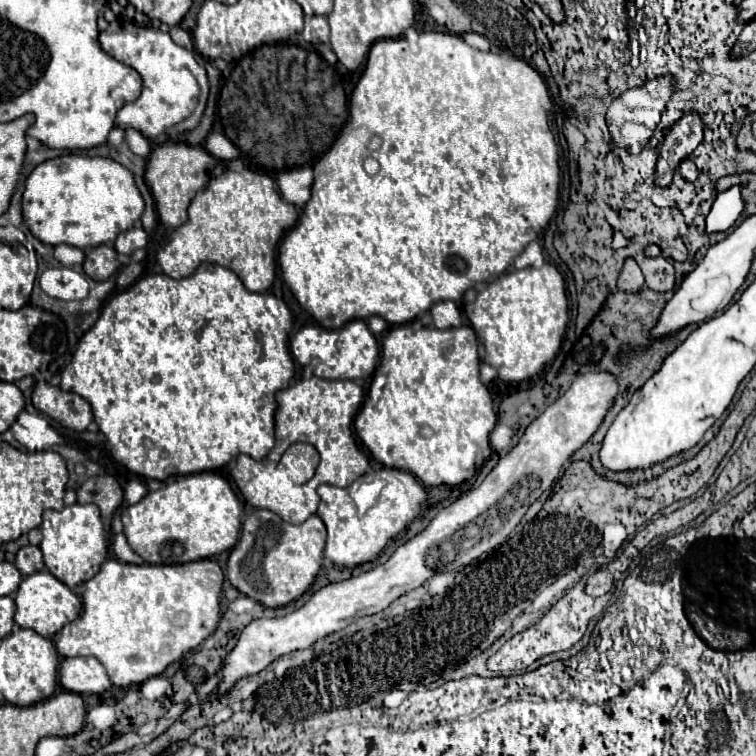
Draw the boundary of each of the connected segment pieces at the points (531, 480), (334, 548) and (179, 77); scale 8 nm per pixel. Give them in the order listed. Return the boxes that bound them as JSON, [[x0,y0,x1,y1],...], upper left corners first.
[[217,372,619,692],[317,467,429,568],[99,18,209,140]]

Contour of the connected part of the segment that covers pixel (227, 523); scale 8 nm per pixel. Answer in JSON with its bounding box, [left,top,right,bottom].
[125,472,243,564]

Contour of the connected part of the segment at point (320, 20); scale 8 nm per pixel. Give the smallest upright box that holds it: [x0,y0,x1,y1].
[303,16,329,44]

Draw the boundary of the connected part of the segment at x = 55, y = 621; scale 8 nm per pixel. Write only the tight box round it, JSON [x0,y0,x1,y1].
[15,570,81,638]

